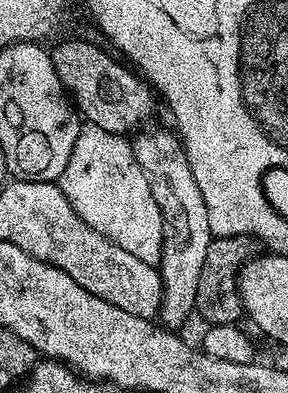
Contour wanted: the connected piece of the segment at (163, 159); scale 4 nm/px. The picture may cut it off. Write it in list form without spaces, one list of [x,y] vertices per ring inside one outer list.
[[[175,131],[144,132],[131,137],[132,156],[138,162],[148,183],[150,194],[164,217],[164,245],[158,271],[164,297],[160,299],[158,320],[165,329],[180,330],[196,306],[198,278],[202,274],[202,262],[206,258],[206,246],[210,246],[213,234],[210,230],[208,207],[198,190],[198,182],[192,173],[188,153]]]

